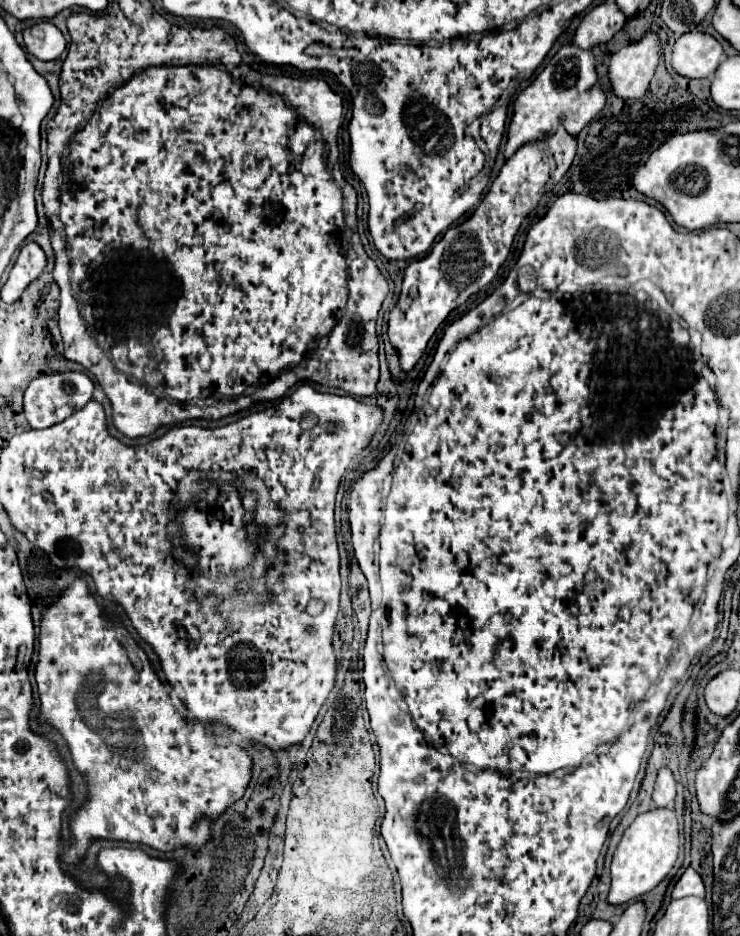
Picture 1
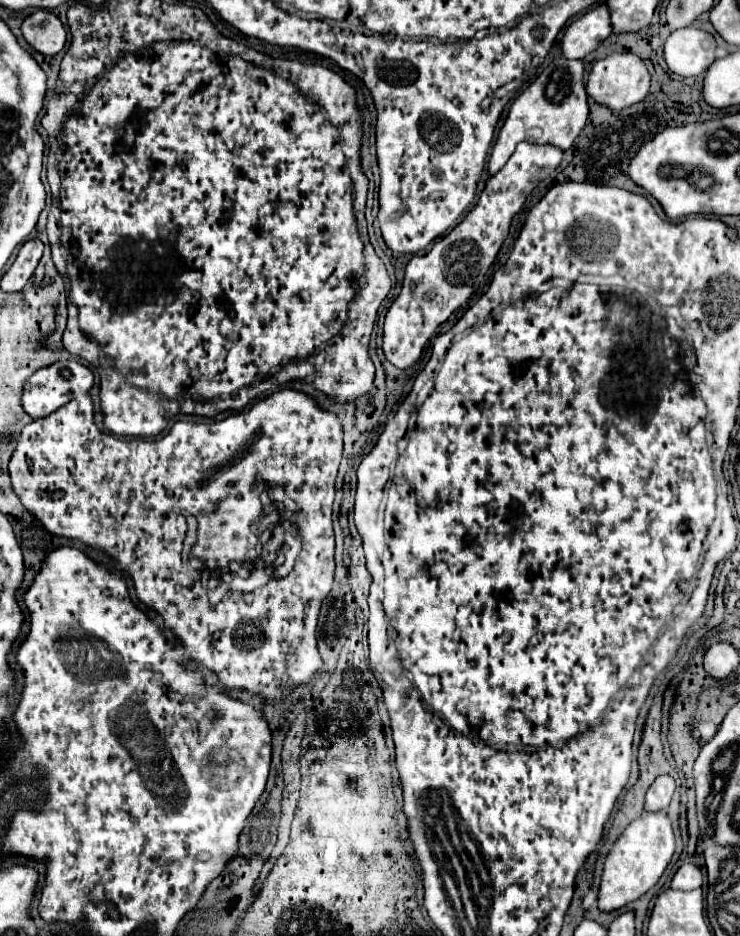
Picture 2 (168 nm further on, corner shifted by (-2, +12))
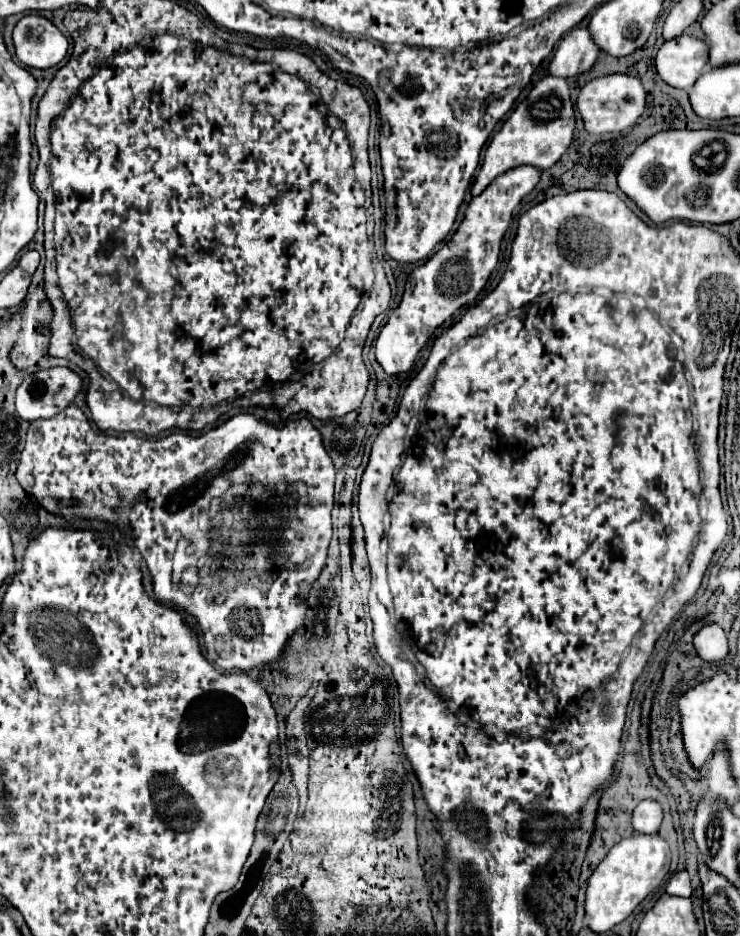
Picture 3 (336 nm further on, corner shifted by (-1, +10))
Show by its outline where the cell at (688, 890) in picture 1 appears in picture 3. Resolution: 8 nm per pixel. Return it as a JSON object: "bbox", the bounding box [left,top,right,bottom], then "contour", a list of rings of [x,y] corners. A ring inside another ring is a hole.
{"bbox":[666,870,692,896],"contour":[[[686,870],[676,872],[668,884],[666,884],[666,892],[672,896],[690,896],[692,894],[692,884],[690,884],[690,876]]]}

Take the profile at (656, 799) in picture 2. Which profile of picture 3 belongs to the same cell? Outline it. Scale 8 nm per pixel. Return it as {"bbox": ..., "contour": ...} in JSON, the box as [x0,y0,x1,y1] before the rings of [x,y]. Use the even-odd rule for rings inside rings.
{"bbox":[632,800,664,834],"contour":[[[642,800],[634,808],[634,816],[632,816],[634,832],[642,832],[642,834],[658,832],[662,816],[664,816],[664,812],[662,812],[662,804],[660,802],[656,802],[656,800]]]}

